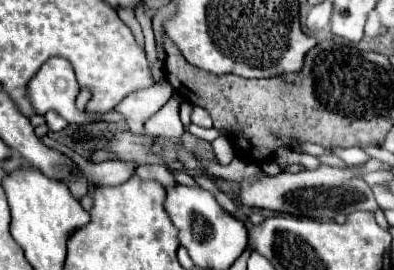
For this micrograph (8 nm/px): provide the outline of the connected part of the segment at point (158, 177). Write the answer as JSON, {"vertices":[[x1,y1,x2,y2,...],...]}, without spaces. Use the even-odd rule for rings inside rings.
{"vertices":[[141,165,141,167,137,167,137,169,135,169,135,173,133,173,133,175,141,177,141,179,155,179,155,181,163,181,163,183,165,183,165,187,169,187,171,183,175,185,173,173,171,173,167,167,163,167,163,165]]}

